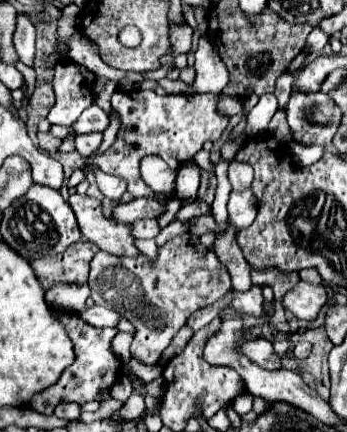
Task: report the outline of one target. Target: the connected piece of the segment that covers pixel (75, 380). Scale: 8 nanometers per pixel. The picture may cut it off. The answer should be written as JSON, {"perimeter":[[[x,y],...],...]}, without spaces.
{"perimeter":[[[55,312],[57,318],[61,320],[63,328],[67,330],[71,342],[73,342],[73,350],[75,350],[75,360],[71,366],[67,366],[67,370],[59,376],[59,380],[37,392],[31,398],[31,408],[43,416],[51,416],[53,408],[61,402],[77,402],[77,404],[85,404],[89,400],[95,400],[99,396],[99,392],[103,388],[111,388],[111,384],[115,384],[115,380],[119,380],[121,376],[121,360],[111,352],[111,338],[119,332],[115,328],[95,328],[89,326],[87,322],[83,322],[77,314],[65,314],[65,312]]]}

